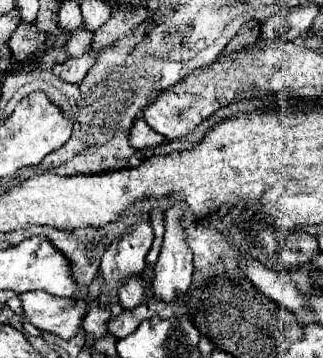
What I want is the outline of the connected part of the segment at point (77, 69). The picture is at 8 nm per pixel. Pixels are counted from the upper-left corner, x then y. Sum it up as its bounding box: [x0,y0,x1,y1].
[59,49,97,83]

